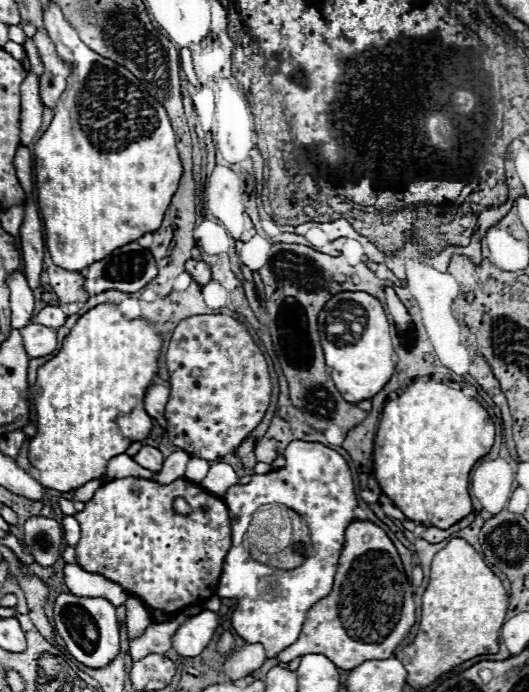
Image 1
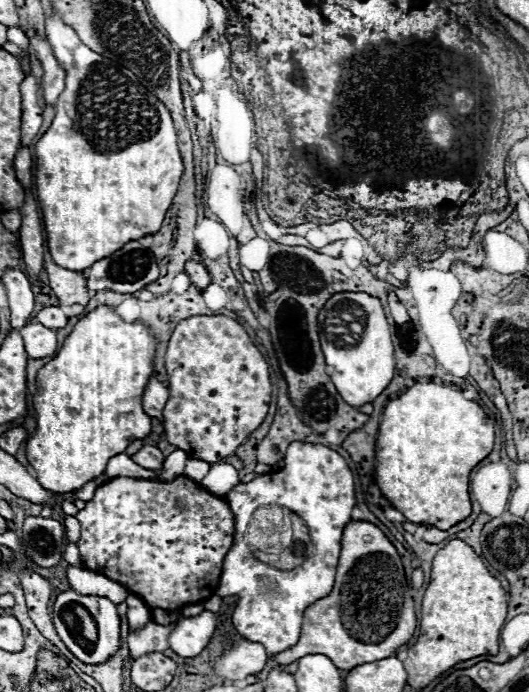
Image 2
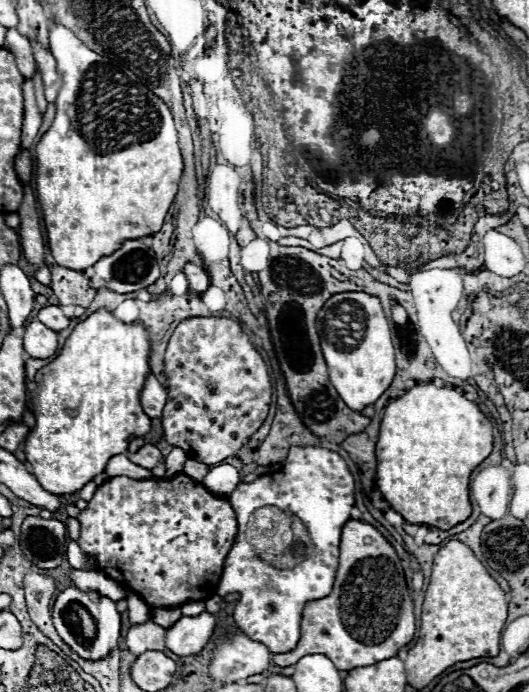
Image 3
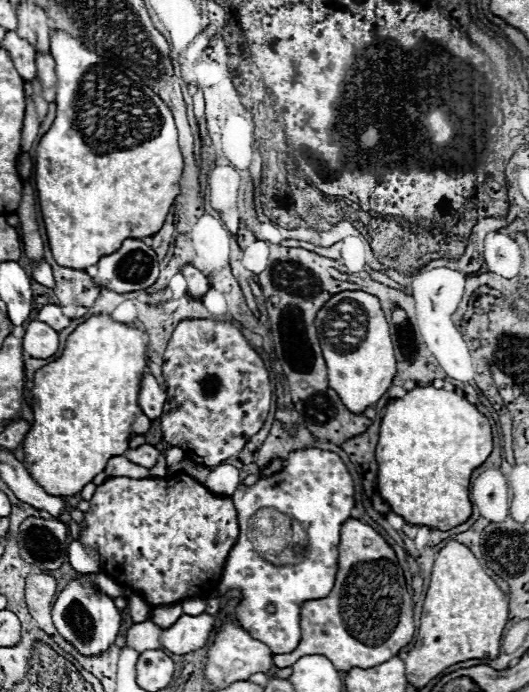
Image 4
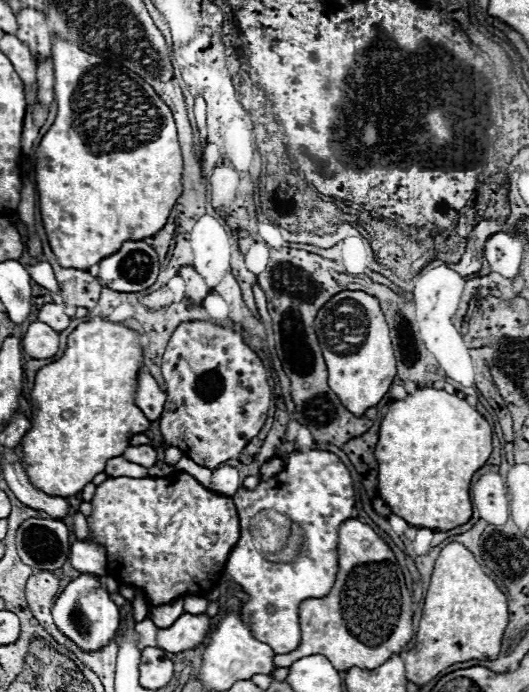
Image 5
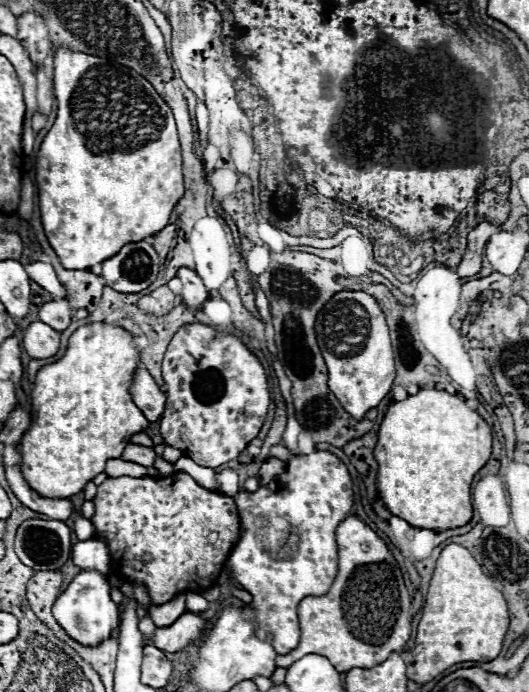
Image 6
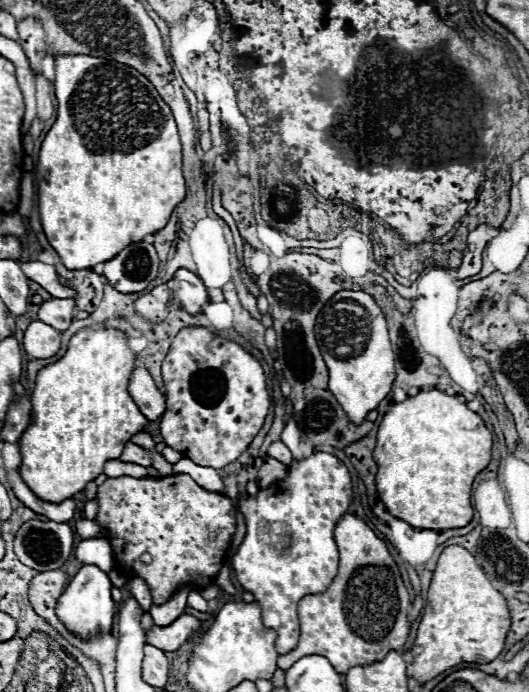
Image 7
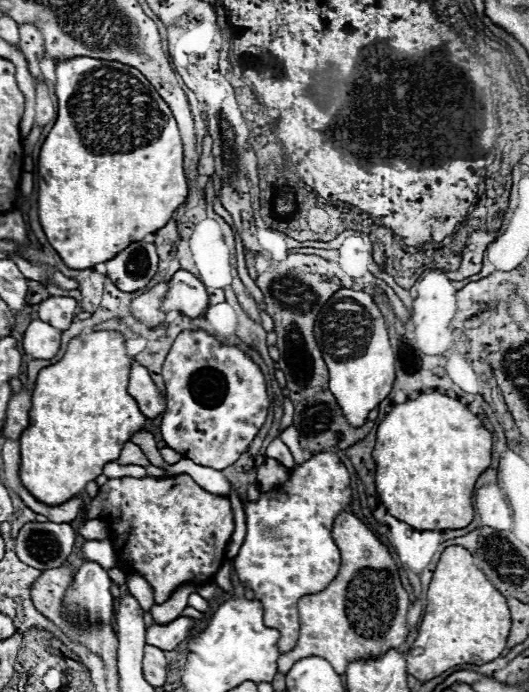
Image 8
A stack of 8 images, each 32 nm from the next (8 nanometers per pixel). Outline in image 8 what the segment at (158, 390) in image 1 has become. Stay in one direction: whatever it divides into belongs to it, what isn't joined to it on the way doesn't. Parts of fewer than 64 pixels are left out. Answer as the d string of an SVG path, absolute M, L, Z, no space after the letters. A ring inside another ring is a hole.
M134 362L132 372L130 372L130 384L128 384L128 394L138 402L142 414L146 418L156 418L158 414L164 412L164 402L162 394L158 392L154 380L150 378L148 370Z

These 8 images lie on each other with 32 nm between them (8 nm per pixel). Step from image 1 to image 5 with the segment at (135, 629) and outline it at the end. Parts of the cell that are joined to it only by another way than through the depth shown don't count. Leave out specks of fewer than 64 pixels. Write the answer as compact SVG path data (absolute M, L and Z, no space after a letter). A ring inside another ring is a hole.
M132 598L132 600L130 600L130 604L132 604L132 616L134 616L134 620L136 620L136 622L142 622L142 620L146 620L146 618L148 618L150 606L148 606L142 598Z

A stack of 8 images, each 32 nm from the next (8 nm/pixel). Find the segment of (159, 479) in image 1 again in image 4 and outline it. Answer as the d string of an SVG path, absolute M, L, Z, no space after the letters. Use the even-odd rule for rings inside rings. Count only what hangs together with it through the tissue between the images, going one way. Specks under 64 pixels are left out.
M170 448L170 452L166 454L166 464L168 464L168 476L170 474L176 474L178 470L182 470L180 468L180 462L186 458L186 454L180 450L180 448Z

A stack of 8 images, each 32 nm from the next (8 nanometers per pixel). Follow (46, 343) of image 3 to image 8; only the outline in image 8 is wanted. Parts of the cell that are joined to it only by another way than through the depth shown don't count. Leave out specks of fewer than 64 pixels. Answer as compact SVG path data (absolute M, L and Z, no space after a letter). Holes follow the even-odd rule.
M34 320L24 332L24 350L36 360L48 360L60 350L60 330L42 320Z

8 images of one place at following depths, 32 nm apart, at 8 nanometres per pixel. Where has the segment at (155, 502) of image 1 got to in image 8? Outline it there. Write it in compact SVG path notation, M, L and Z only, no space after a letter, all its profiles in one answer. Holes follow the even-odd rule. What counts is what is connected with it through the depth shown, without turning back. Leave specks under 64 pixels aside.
M176 474L166 478L110 478L104 486L100 486L100 492L104 494L104 506L98 518L110 530L110 540L116 548L116 558L118 562L128 564L128 574L132 574L134 570L136 574L148 580L156 604L166 602L172 592L182 584L208 584L212 576L220 570L226 546L234 532L234 512L228 498L206 492L188 474Z

